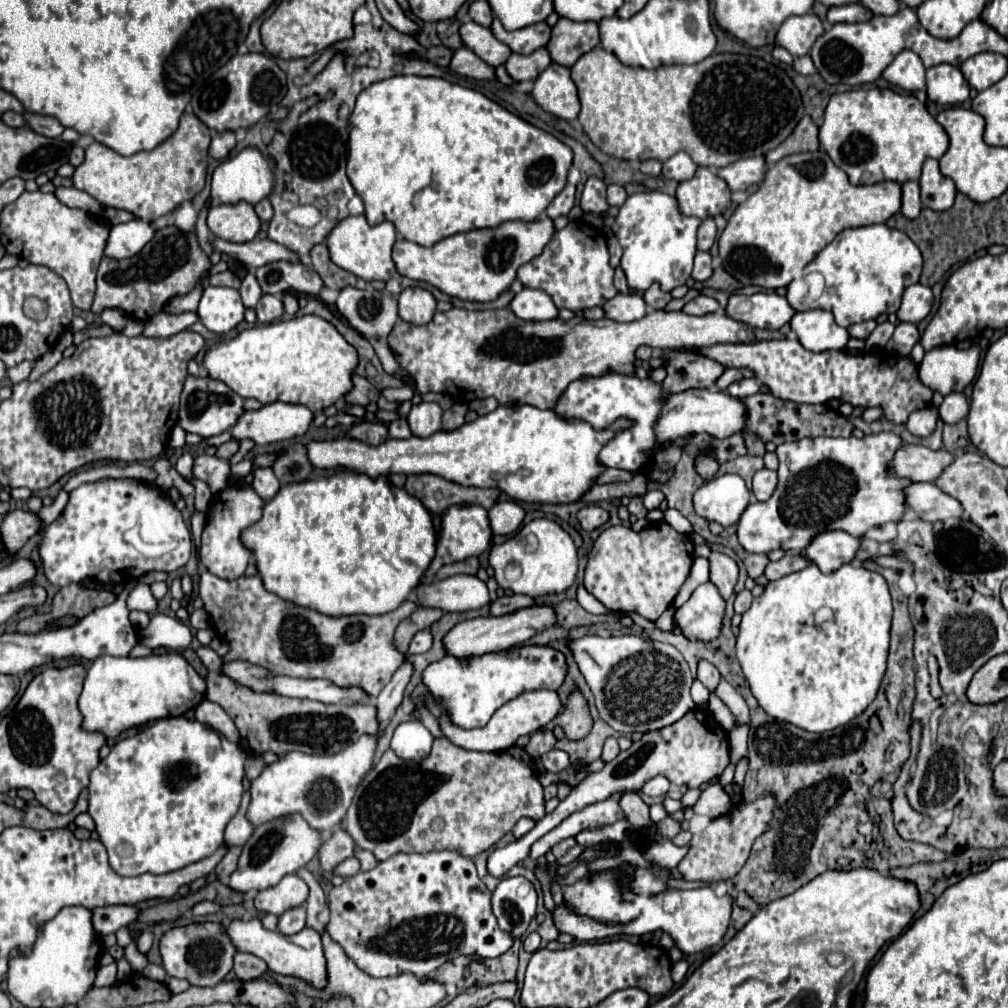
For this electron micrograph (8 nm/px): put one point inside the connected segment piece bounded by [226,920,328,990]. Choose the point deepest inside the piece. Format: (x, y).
(301, 956)

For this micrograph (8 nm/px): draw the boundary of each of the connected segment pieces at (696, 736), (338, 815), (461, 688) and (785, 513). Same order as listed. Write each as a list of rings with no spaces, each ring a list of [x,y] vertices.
[[[692,710],[684,718],[680,718],[676,724],[656,730],[656,732],[648,732],[640,742],[634,742],[628,750],[620,752],[600,772],[588,774],[578,786],[572,788],[572,792],[558,804],[558,808],[554,812],[546,814],[542,820],[538,820],[536,826],[526,836],[510,842],[504,848],[496,848],[488,856],[488,872],[496,878],[502,878],[512,866],[526,860],[532,844],[536,840],[540,840],[544,834],[548,834],[552,828],[556,828],[564,818],[568,818],[572,812],[582,810],[588,804],[606,800],[614,792],[620,792],[620,790],[638,792],[654,776],[666,776],[676,786],[698,788],[700,784],[706,784],[712,778],[720,778],[728,764],[730,764],[730,758],[728,758],[726,730],[712,718],[710,712]]]
[[[362,736],[356,744],[348,746],[336,756],[314,756],[302,752],[288,752],[278,762],[268,764],[264,772],[250,784],[250,806],[246,818],[256,826],[264,820],[274,820],[286,814],[302,814],[312,828],[332,830],[344,820],[346,810],[352,802],[358,782],[366,776],[372,766],[374,748],[378,736]]]
[[[526,644],[502,652],[490,652],[482,656],[470,656],[464,662],[452,654],[446,654],[438,662],[432,662],[422,672],[422,684],[428,696],[442,706],[442,714],[464,730],[484,728],[492,714],[514,700],[522,692],[534,690],[558,690],[568,674],[566,656],[548,644]]]
[[[880,432],[864,436],[862,440],[848,438],[804,438],[790,444],[780,444],[776,448],[780,468],[778,468],[778,488],[774,496],[766,502],[748,504],[742,518],[738,520],[738,542],[746,552],[766,554],[770,550],[804,550],[812,536],[826,530],[844,530],[852,536],[862,538],[866,530],[884,524],[898,522],[904,514],[904,486],[910,480],[894,478],[886,474],[886,464],[900,446],[900,438],[890,432]]]

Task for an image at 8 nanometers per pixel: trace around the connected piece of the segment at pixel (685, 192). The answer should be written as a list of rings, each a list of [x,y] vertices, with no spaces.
[[[698,168],[694,178],[680,182],[676,190],[680,212],[700,220],[728,210],[732,204],[730,196],[732,192],[728,184],[724,184],[724,180],[708,168]]]

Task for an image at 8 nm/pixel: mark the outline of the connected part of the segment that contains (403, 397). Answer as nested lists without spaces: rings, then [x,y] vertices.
[[[407,385],[401,388],[386,388],[381,394],[390,402],[411,400],[414,396],[413,390]]]

